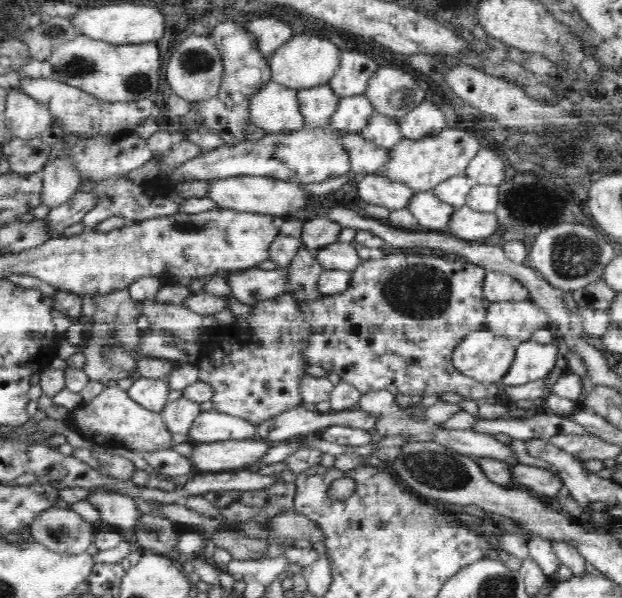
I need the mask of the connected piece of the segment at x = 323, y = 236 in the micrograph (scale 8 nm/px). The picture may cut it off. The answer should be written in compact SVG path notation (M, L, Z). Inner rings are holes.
M316 216L304 222L302 228L303 246L310 251L321 251L325 247L331 247L339 241L338 237L342 225L323 216Z

